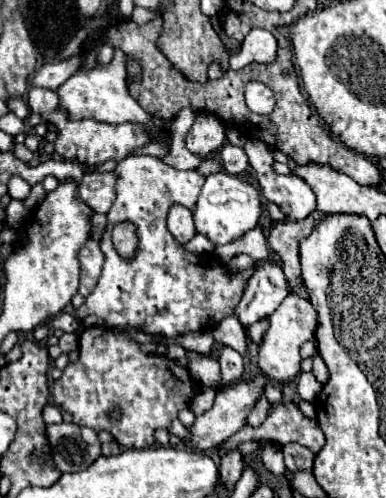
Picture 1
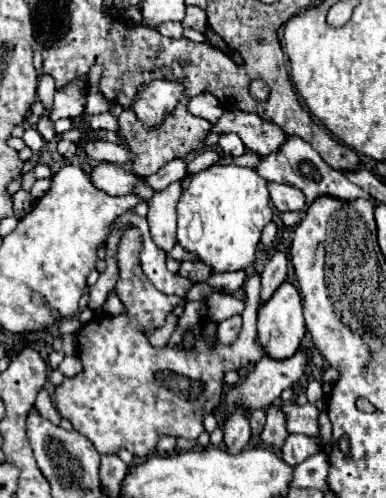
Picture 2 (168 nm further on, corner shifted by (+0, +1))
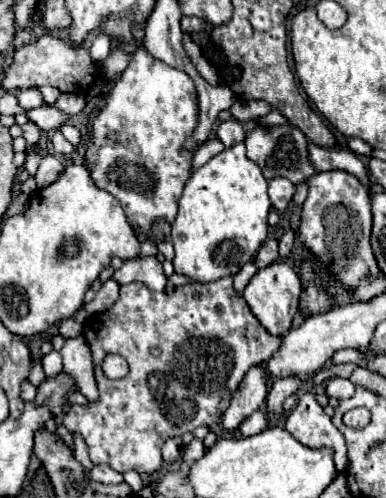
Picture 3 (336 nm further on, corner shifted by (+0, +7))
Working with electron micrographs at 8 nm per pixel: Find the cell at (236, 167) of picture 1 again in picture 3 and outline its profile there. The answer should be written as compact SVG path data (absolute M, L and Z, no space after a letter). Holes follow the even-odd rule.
M226 120L226 122L222 122L222 124L218 126L216 134L218 134L218 138L224 142L226 148L230 148L230 146L234 146L234 144L238 144L238 142L242 142L242 140L246 138L244 126L242 126L240 122L236 122L236 120Z

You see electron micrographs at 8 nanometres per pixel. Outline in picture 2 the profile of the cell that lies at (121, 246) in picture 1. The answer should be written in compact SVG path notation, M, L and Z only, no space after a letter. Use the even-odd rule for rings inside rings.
M128 226L122 232L120 244L116 248L116 258L120 262L120 276L116 284L116 294L128 308L124 316L100 316L88 322L80 332L78 332L78 358L84 370L78 376L64 378L60 386L56 386L54 394L54 404L58 412L68 418L74 426L76 432L84 434L94 448L100 454L116 454L122 446L130 450L134 456L148 456L154 452L156 442L160 436L174 436L174 438L188 438L196 440L202 432L202 416L206 412L214 412L220 402L222 402L222 376L226 370L238 370L246 368L250 362L258 362L264 352L260 344L256 342L256 308L258 300L246 304L244 308L244 326L238 336L238 340L232 346L222 346L216 344L216 348L208 348L200 340L200 326L194 326L192 332L196 334L196 350L186 352L182 346L176 348L152 348L148 342L148 334L154 332L156 328L164 326L166 314L176 306L182 304L182 298L176 296L166 296L158 292L152 282L144 276L140 270L140 230L136 226Z

